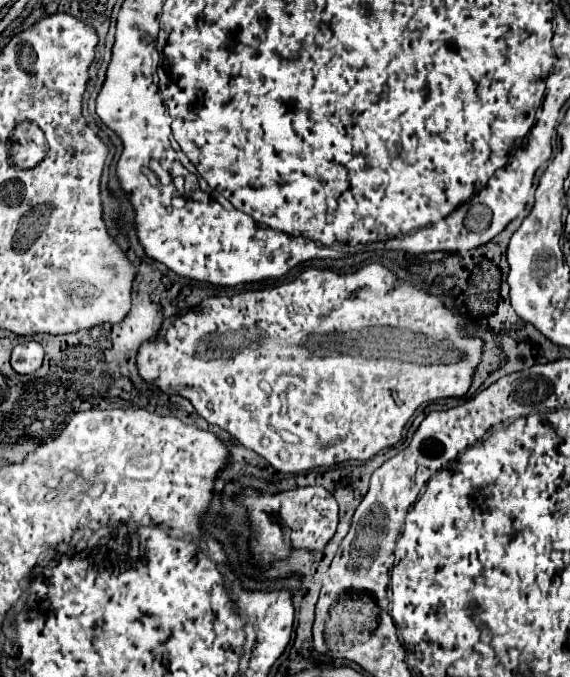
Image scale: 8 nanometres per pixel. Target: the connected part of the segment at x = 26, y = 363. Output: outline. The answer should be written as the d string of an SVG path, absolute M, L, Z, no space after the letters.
M22 341L12 351L12 369L22 375L28 375L42 365L42 359L44 359L44 349L40 343Z

